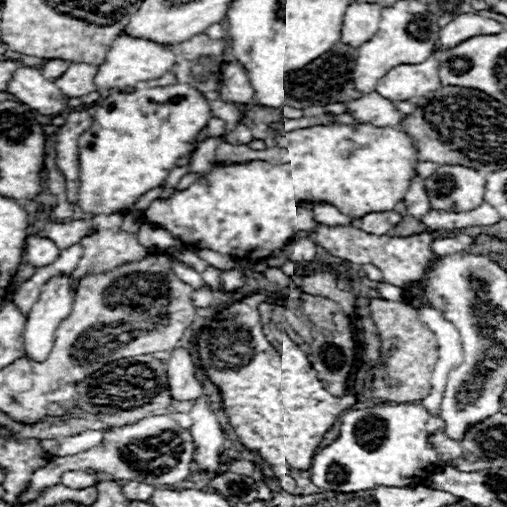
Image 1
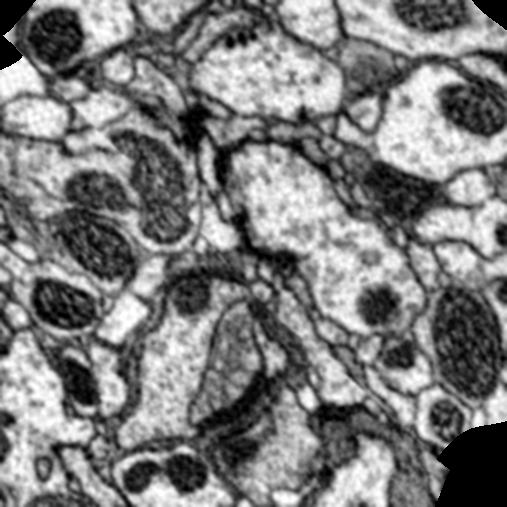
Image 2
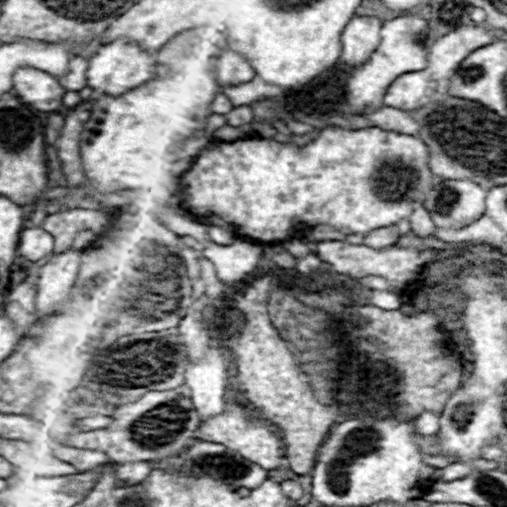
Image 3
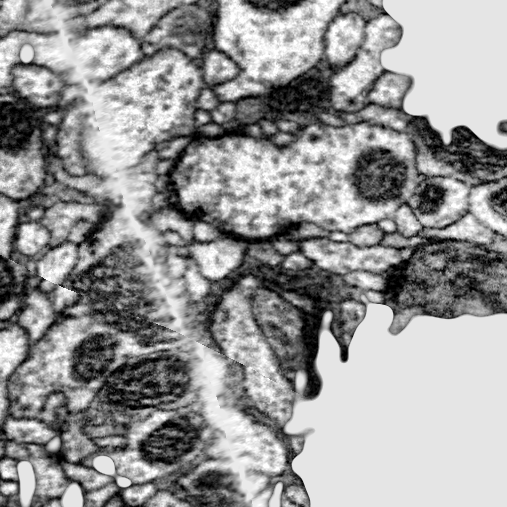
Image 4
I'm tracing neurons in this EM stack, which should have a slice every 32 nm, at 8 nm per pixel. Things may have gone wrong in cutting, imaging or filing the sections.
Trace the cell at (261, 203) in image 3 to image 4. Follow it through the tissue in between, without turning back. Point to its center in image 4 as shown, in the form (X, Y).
(339, 178)

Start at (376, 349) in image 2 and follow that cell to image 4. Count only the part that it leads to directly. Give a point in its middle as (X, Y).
(408, 226)

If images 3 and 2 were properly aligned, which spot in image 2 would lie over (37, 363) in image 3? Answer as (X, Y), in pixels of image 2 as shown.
(50, 165)

